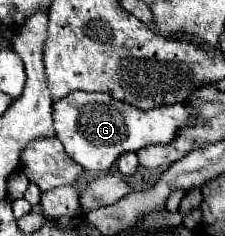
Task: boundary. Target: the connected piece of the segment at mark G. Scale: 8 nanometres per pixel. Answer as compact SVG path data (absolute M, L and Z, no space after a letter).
M73 92L69 98L53 104L53 120L57 138L65 146L65 152L85 170L107 172L113 162L125 152L137 152L151 144L169 144L175 140L183 126L191 126L197 118L183 104L161 106L161 110L133 110L123 102L113 100L109 94L85 94Z

